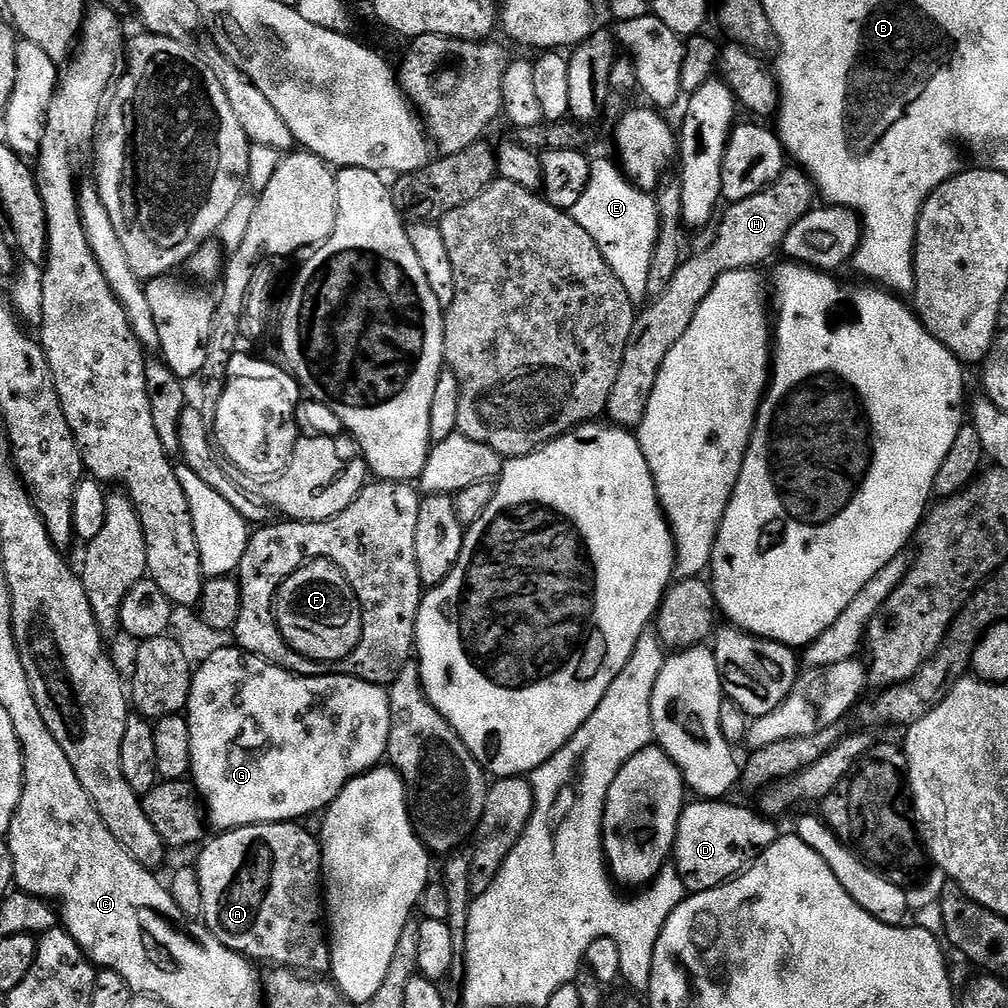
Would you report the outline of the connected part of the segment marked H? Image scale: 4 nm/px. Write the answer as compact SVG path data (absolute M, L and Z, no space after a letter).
M788 166L785 167L784 173L766 190L762 190L758 194L750 194L750 198L742 198L742 202L728 204L723 209L724 217L722 217L722 212L719 217L720 225L718 225L719 220L715 225L715 228L717 227L716 237L713 238L712 245L702 249L701 252L694 253L692 257L689 255L681 262L674 278L670 278L670 286L666 286L666 290L662 290L662 294L651 301L652 305L645 312L643 309L637 315L634 330L630 330L630 342L626 342L626 354L622 354L618 382L614 382L614 390L610 390L606 416L611 423L617 426L640 425L646 414L646 406L654 388L654 382L658 378L658 370L662 366L662 362L666 360L666 354L672 349L674 342L678 342L678 338L682 338L682 334L686 334L686 330L690 330L690 322L694 318L698 306L702 306L706 294L710 294L710 290L718 282L718 278L722 278L722 274L731 272L759 269L759 264L766 263L775 252L779 253L784 247L786 234L790 234L790 229L794 227L794 222L798 222L798 218L802 218L806 213L812 211L814 207L812 199L817 199L817 196L818 193L807 172L799 166Z

